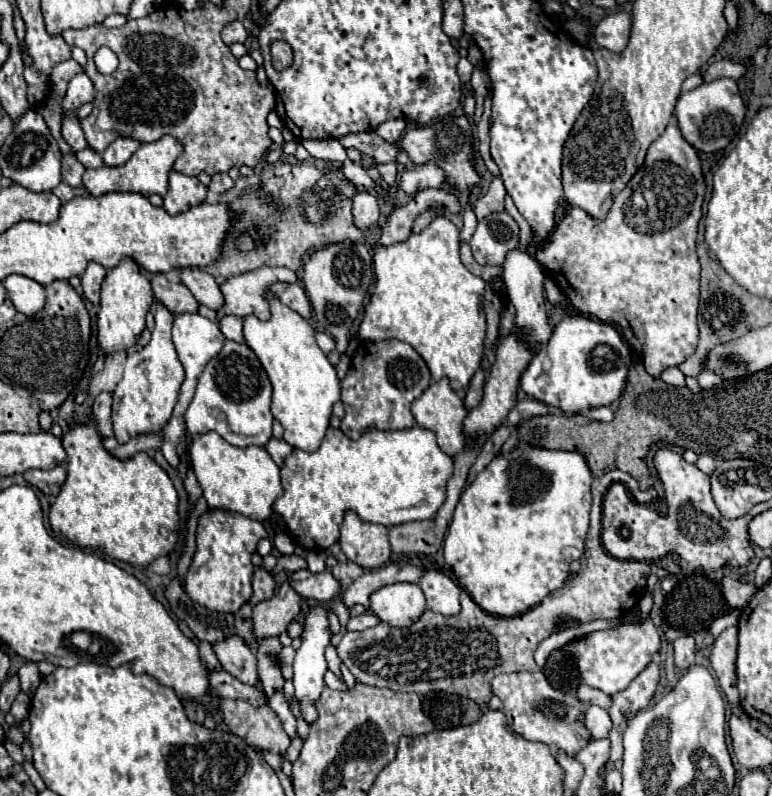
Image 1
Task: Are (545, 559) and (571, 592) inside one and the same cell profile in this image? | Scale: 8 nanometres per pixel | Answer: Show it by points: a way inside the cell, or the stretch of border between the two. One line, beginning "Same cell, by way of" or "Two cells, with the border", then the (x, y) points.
Two cells, with the border (486, 612), (490, 615), (502, 617), (515, 617), (516, 615), (526, 613), (526, 611), (541, 603), (552, 591), (561, 589), (571, 577)

